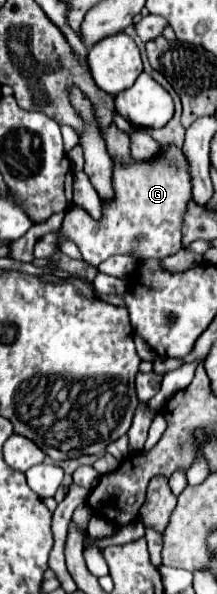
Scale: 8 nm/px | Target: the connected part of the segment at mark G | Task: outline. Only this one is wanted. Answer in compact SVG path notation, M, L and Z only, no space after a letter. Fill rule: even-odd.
M165 145L161 151L153 161L113 161L113 201L101 201L101 219L93 219L81 205L71 205L61 231L37 241L35 257L49 259L59 251L59 239L73 241L83 259L93 267L111 255L137 253L139 257L165 259L177 253L181 249L181 229L193 189L189 161L185 161L183 149L177 145Z

